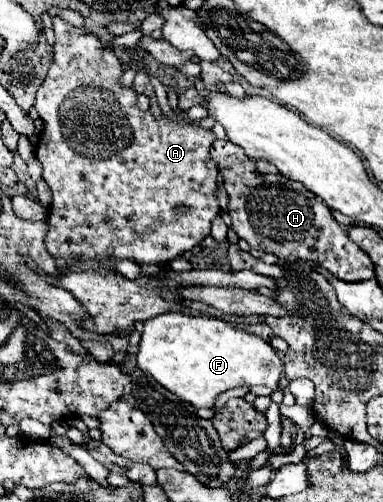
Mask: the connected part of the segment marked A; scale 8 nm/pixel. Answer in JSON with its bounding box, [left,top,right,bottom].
[35,16,219,264]

